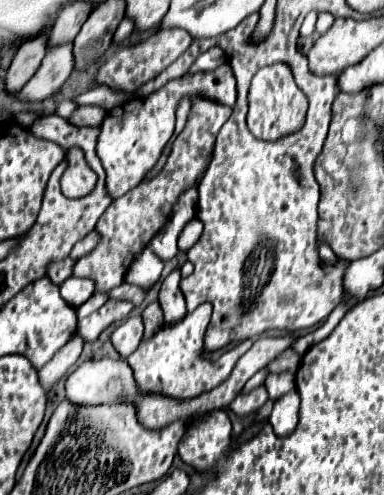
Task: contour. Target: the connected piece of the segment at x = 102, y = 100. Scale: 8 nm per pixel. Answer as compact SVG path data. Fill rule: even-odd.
M97 86L97 88L91 88L89 92L77 96L73 102L77 106L85 106L85 104L95 104L95 106L105 106L107 110L117 106L117 104L123 104L129 96L127 94L121 94L121 92L113 92L105 86Z

